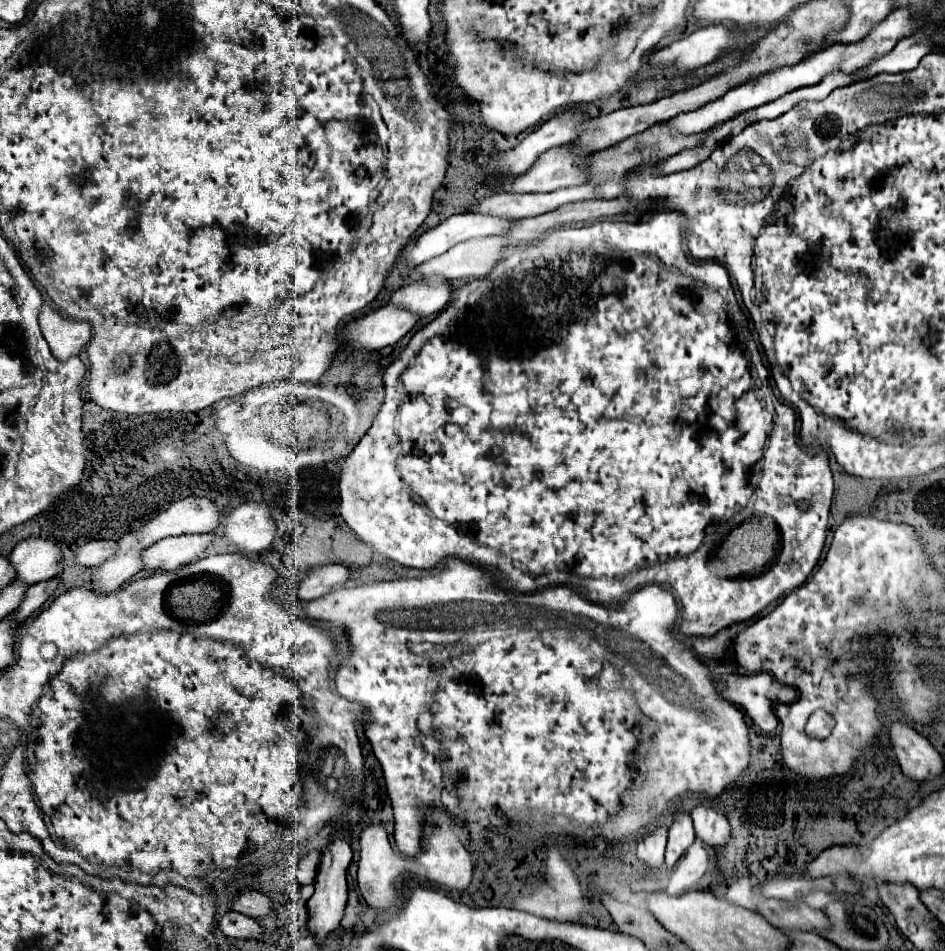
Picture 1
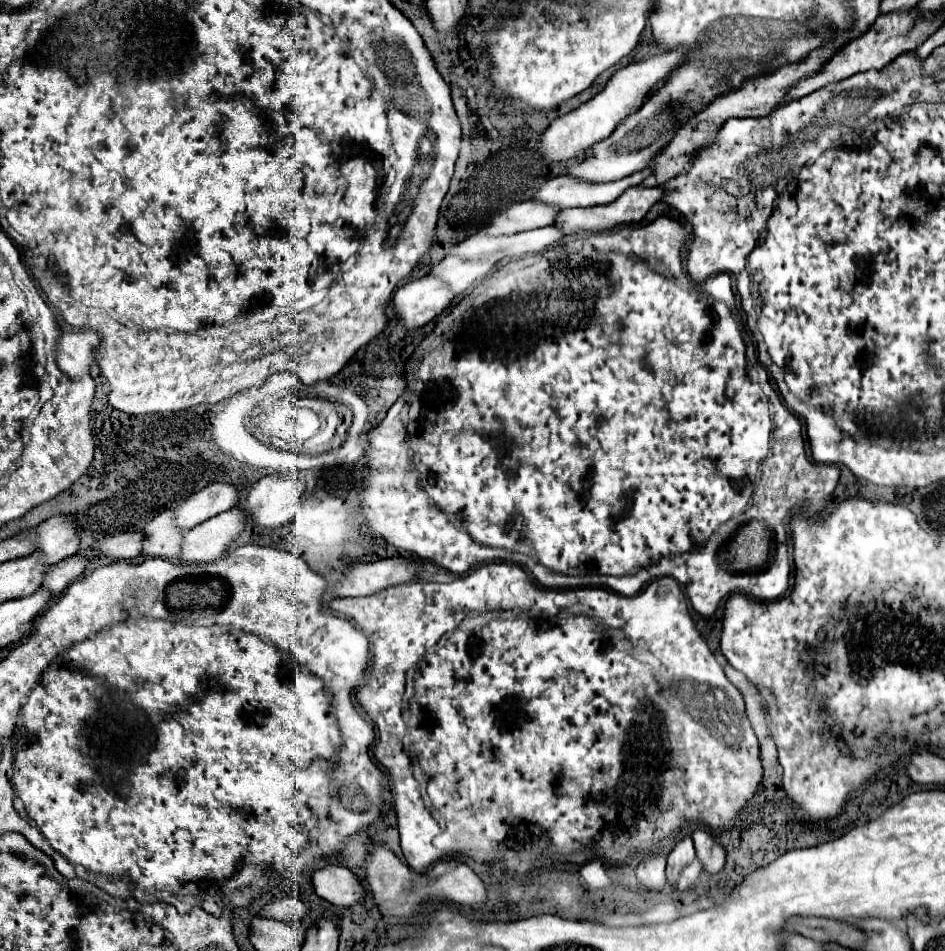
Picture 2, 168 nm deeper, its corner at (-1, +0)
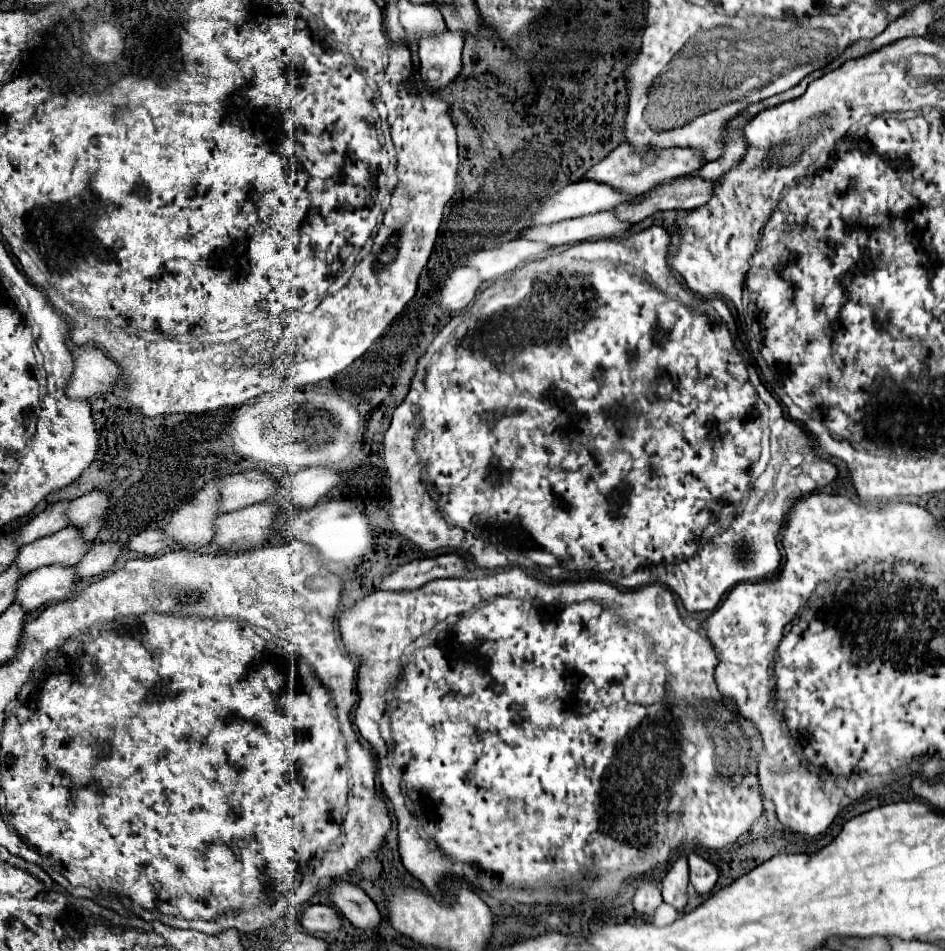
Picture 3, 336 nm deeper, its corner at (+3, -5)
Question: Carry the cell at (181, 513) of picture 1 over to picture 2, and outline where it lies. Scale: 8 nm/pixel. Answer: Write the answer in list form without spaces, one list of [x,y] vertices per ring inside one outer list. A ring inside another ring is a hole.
[[[226,483],[206,485],[202,491],[190,495],[174,509],[174,523],[180,529],[192,529],[224,511],[234,509],[238,503],[238,491]]]

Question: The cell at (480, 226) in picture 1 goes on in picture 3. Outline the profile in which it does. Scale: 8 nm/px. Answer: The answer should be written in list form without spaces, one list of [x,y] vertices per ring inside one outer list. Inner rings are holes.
[[[582,180],[568,184],[552,198],[544,200],[540,210],[532,216],[532,224],[552,224],[566,218],[578,218],[586,214],[594,214],[600,210],[612,210],[624,202],[636,202],[640,196],[624,196],[624,192],[616,192],[616,188],[608,188],[608,184],[596,184],[594,180]]]

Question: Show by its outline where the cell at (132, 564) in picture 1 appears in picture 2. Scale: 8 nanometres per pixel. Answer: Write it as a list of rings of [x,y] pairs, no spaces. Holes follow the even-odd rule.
[[[164,511],[162,515],[158,515],[152,523],[148,523],[148,527],[142,533],[144,533],[144,543],[142,543],[144,557],[174,559],[178,555],[182,531],[174,527],[172,511]]]

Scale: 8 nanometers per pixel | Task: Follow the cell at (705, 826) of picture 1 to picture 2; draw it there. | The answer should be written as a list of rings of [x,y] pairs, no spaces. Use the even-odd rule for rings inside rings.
[[[696,829],[692,833],[692,839],[694,839],[696,855],[702,861],[704,869],[708,873],[718,873],[724,867],[724,859],[726,859],[724,845],[704,829]]]

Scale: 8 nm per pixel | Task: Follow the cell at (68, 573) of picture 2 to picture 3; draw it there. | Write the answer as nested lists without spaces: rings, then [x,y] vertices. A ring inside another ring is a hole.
[[[96,542],[88,550],[88,554],[82,558],[82,562],[76,564],[76,576],[84,580],[84,578],[92,578],[92,576],[108,572],[118,562],[122,552],[124,548],[118,542],[104,542],[104,544]]]

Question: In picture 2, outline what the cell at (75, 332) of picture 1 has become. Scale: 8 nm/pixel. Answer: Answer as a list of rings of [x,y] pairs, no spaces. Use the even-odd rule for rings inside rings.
[[[62,331],[56,343],[58,367],[72,379],[90,373],[90,365],[96,361],[96,347],[100,335],[96,331]]]

